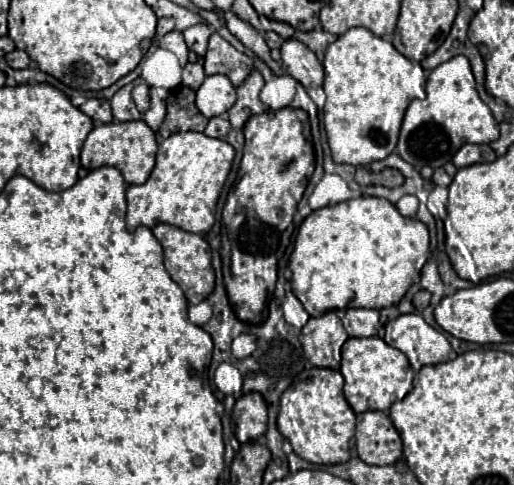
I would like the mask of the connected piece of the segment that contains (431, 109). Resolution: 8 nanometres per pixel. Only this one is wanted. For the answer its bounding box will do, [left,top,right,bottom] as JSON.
[398,55,498,169]

